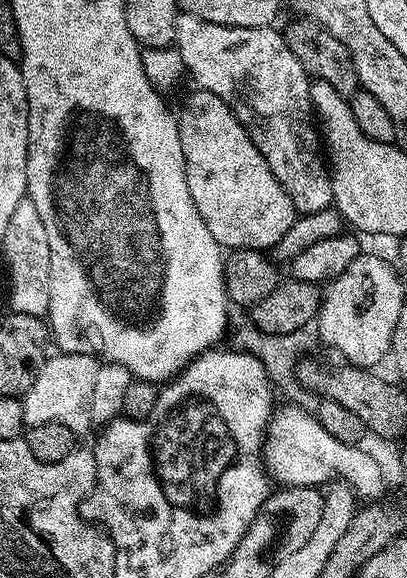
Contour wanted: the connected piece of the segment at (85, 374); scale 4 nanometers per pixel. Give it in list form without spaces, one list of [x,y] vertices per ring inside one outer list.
[[[53,353],[45,357],[32,386],[22,396],[25,427],[57,422],[66,424],[78,436],[93,429],[90,403],[94,401],[94,383],[101,363],[91,354]]]

